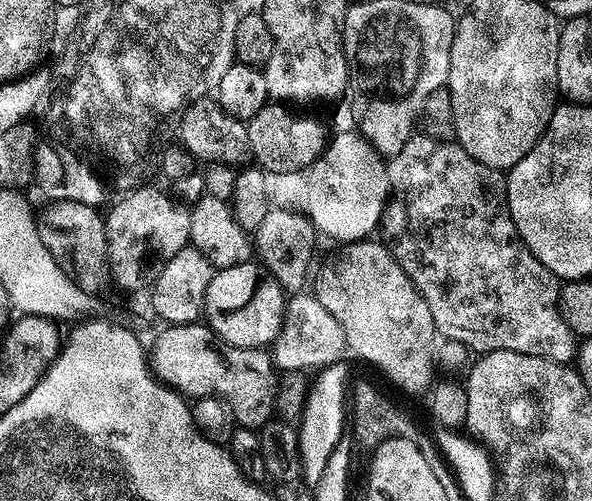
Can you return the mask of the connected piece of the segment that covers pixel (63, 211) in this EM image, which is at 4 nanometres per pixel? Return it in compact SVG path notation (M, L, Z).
M53 200L45 211L36 215L39 236L43 244L47 244L47 252L55 256L61 269L67 271L84 290L96 291L101 282L101 274L107 270L107 236L105 220L98 207L79 204L78 202L62 202Z

